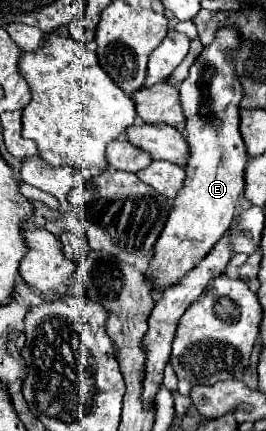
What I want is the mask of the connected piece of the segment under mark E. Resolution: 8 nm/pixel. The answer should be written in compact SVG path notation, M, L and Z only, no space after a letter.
M221 27L215 33L215 39L211 45L203 47L199 57L189 69L189 77L181 83L181 105L183 113L187 117L187 143L189 143L189 163L185 167L187 179L183 183L183 189L173 201L171 215L165 223L165 229L161 231L157 243L155 243L155 255L151 259L151 265L147 269L147 279L157 283L159 289L167 289L175 285L187 271L191 271L211 249L213 245L223 237L223 233L231 227L239 197L245 191L245 163L247 163L247 149L239 133L239 103L243 99L241 83L237 81L237 73L233 69L233 57L237 55L237 49L241 47L241 35L235 27Z

